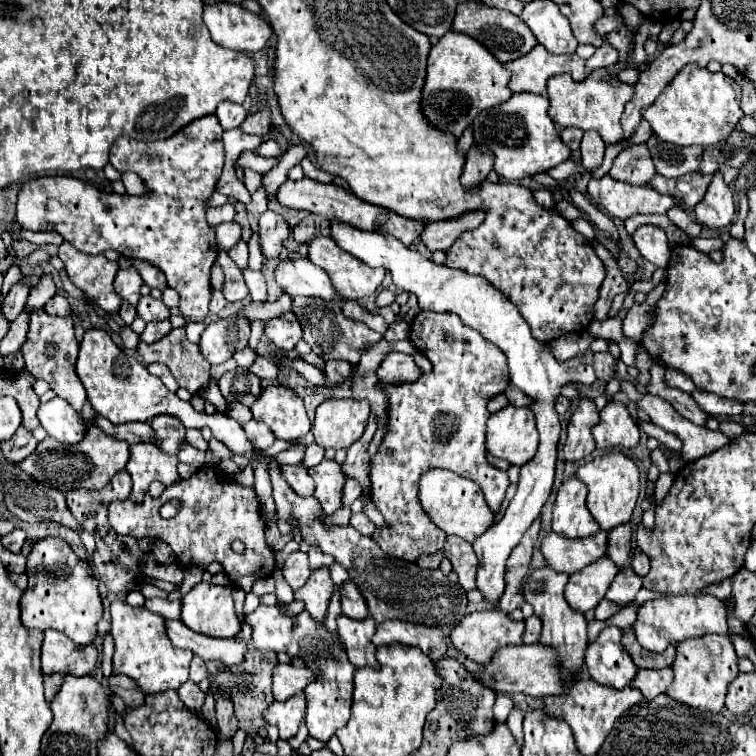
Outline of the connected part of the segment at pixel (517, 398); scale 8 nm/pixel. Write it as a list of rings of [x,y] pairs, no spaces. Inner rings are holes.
[[[508,386],[506,390],[504,390],[504,394],[508,396],[508,400],[510,400],[510,404],[514,404],[514,406],[530,406],[534,400],[528,396],[528,394],[524,394],[520,388],[516,388],[516,386]]]

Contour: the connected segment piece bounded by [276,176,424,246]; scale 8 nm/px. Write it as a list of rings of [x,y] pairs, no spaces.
[[[302,178],[302,180],[286,180],[278,192],[276,198],[280,204],[288,206],[288,208],[296,208],[296,210],[308,210],[314,214],[324,216],[326,220],[338,220],[344,224],[350,224],[352,228],[358,230],[368,230],[368,232],[380,232],[380,234],[392,234],[396,236],[404,246],[410,246],[424,230],[424,222],[420,220],[412,220],[412,218],[404,218],[400,214],[394,214],[392,210],[384,210],[382,206],[372,206],[370,202],[364,202],[360,198],[356,198],[352,192],[336,186],[336,184],[322,184],[318,180],[312,178]]]

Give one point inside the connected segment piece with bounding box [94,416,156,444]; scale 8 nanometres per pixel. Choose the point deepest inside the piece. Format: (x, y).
(139, 431)

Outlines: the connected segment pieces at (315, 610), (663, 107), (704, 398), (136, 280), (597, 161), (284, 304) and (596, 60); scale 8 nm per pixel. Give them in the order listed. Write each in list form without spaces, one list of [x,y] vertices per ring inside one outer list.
[[[322,566],[310,574],[308,582],[294,594],[294,598],[302,600],[306,604],[306,610],[312,614],[312,618],[322,622],[326,616],[332,586],[334,586],[334,582],[330,578],[330,570],[326,566]]]
[[[688,64],[664,88],[656,102],[642,110],[642,118],[650,122],[654,134],[664,142],[674,142],[678,146],[710,146],[728,138],[728,134],[736,128],[744,114],[740,110],[740,98],[740,86],[726,74]]]
[[[694,390],[692,398],[708,416],[716,416],[716,418],[726,418],[726,416],[730,418],[734,414],[742,414],[742,408],[744,408],[744,404],[740,404],[740,402],[726,400],[726,398],[720,398],[720,396],[714,396],[708,392],[700,392],[700,390]]]
[[[134,266],[130,268],[120,268],[114,280],[114,288],[120,294],[120,298],[128,300],[132,306],[138,304],[140,300],[140,288],[142,288],[142,276],[138,274],[138,270]]]
[[[594,130],[584,132],[584,136],[582,136],[582,144],[580,144],[582,168],[584,168],[586,172],[598,168],[598,166],[602,164],[604,150],[606,150],[606,144],[604,144],[604,140],[600,138],[600,134],[596,134]]]
[[[282,294],[282,298],[278,298],[274,302],[250,302],[250,304],[242,306],[242,310],[250,316],[250,320],[256,320],[256,318],[270,320],[274,316],[280,316],[280,314],[292,310],[292,296]]]
[[[604,44],[604,46],[598,46],[596,52],[594,52],[594,56],[586,60],[586,70],[592,72],[592,70],[596,70],[596,68],[606,68],[606,66],[616,64],[616,62],[618,62],[616,48]]]

